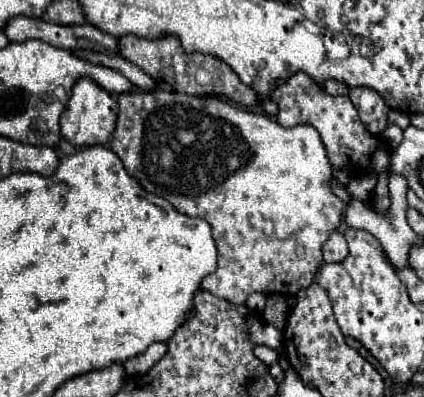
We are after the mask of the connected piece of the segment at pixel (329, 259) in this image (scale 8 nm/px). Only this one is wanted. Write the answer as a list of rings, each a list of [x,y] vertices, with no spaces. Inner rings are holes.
[[[333,231],[331,237],[323,245],[325,263],[339,263],[339,261],[343,261],[347,257],[347,253],[349,253],[349,249],[347,249],[347,241],[345,241],[343,233]]]

